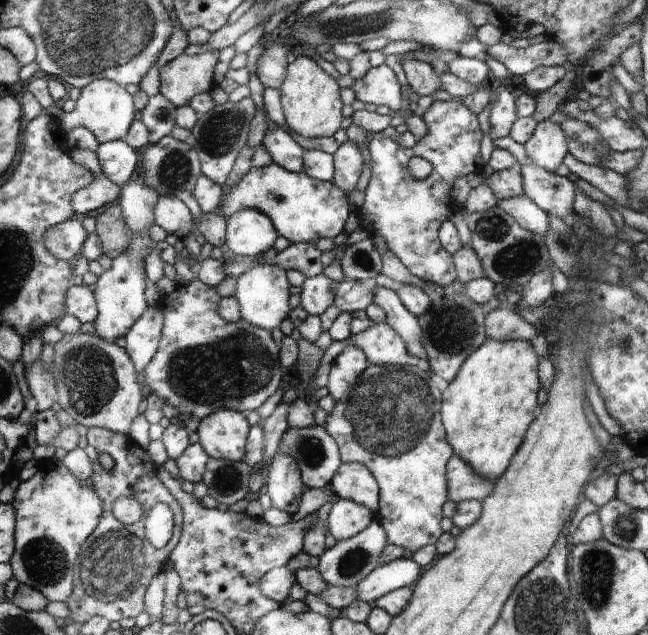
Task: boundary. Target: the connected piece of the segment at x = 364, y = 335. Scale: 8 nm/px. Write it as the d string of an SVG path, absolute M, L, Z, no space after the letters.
M387 322L374 323L364 332L351 335L347 344L360 347L372 365L420 367L420 358L408 352L407 343Z

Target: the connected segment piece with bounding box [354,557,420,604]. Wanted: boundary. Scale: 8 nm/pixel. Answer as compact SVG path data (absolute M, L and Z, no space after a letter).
M396 558L376 566L364 580L356 584L356 598L367 602L378 601L386 593L391 593L402 587L412 586L420 576L419 563L410 558Z

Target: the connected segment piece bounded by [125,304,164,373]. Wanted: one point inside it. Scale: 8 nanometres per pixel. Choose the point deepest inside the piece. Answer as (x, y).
(142, 341)

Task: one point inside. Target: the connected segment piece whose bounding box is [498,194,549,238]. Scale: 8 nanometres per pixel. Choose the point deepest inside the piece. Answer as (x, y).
(530, 216)

